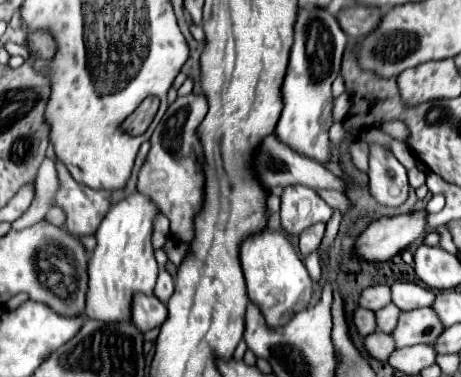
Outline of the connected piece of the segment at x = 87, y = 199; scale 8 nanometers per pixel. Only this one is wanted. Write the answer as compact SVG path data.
M148 141L142 143L142 147L140 147L140 151L138 151L138 157L136 157L136 169L132 171L132 177L130 177L128 185L126 185L124 189L120 189L120 191L94 191L94 189L90 189L90 187L84 187L84 185L76 183L76 181L68 175L66 167L64 167L62 163L56 163L58 179L60 179L60 189L58 189L58 193L56 193L56 205L58 205L58 207L64 207L64 211L66 211L66 215L68 215L68 219L66 219L66 229L68 229L72 235L94 235L96 229L98 229L98 225L102 223L104 215L108 213L110 205L116 203L116 201L120 201L120 199L126 199L128 195L132 195L132 193L136 191L136 177L138 177L138 171L140 171L140 167L142 167L144 159L146 159L148 149L150 149L150 143L148 143Z

